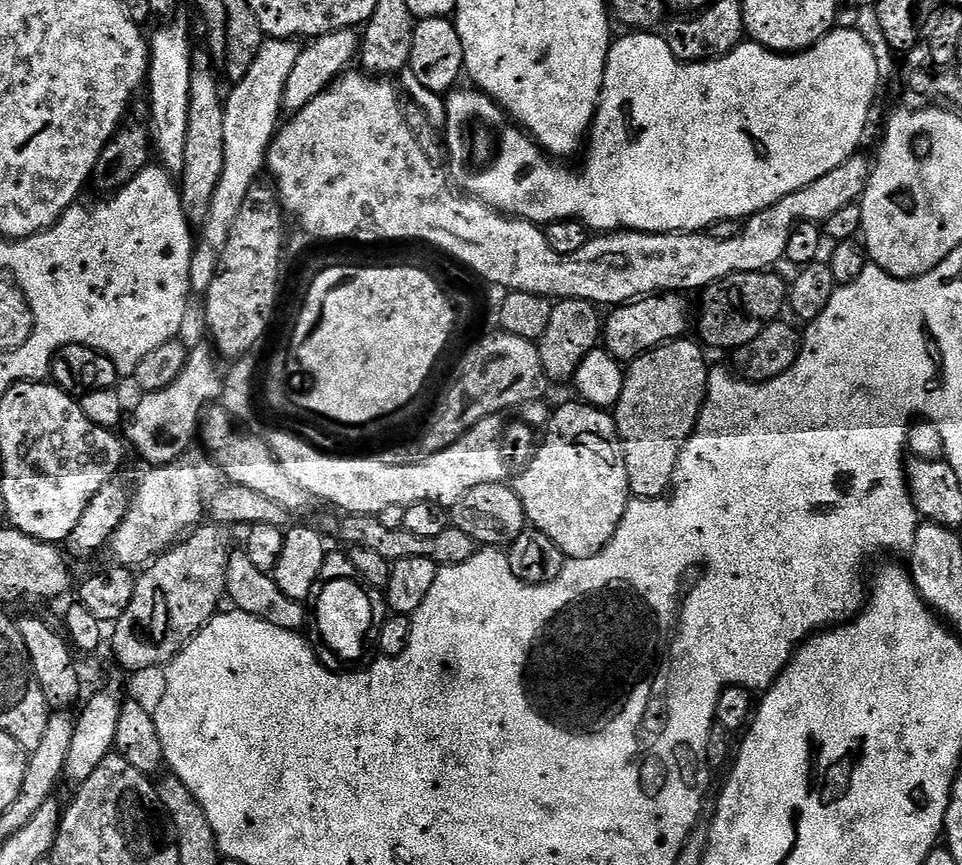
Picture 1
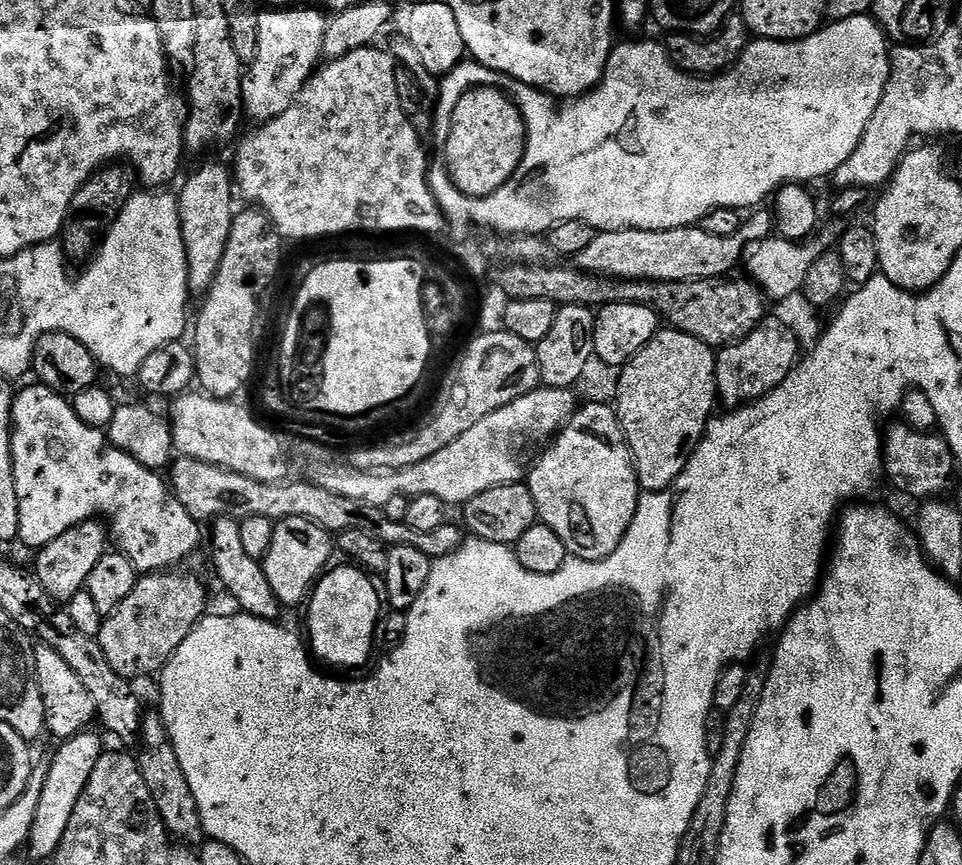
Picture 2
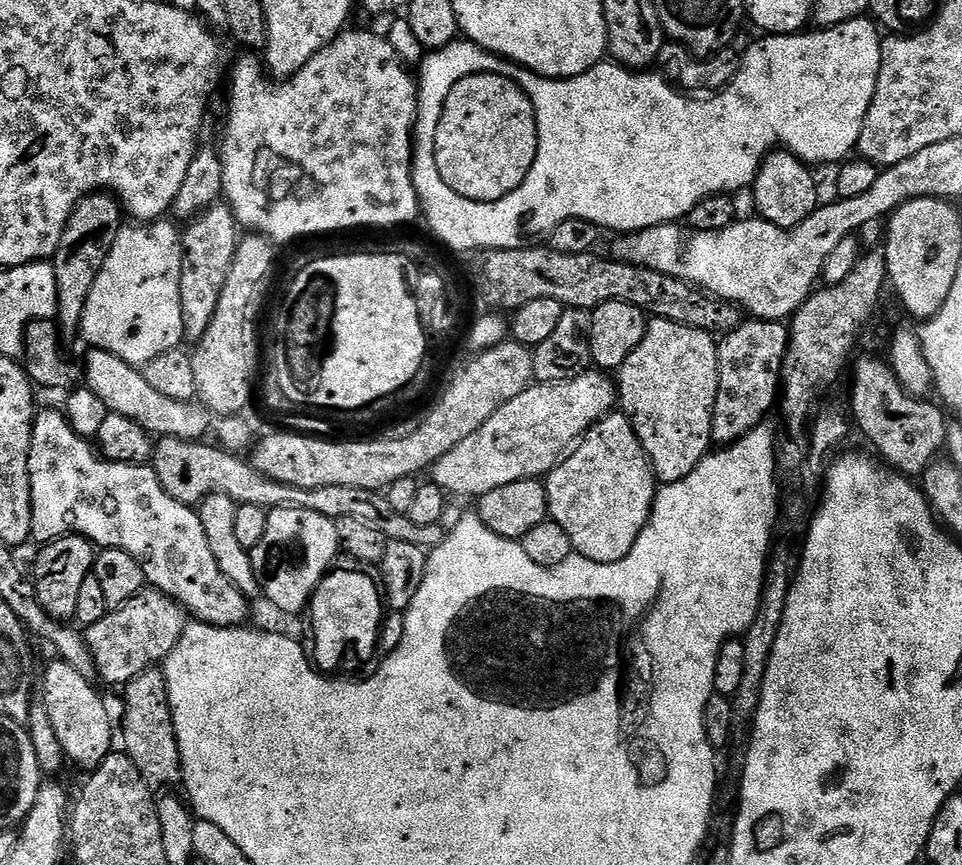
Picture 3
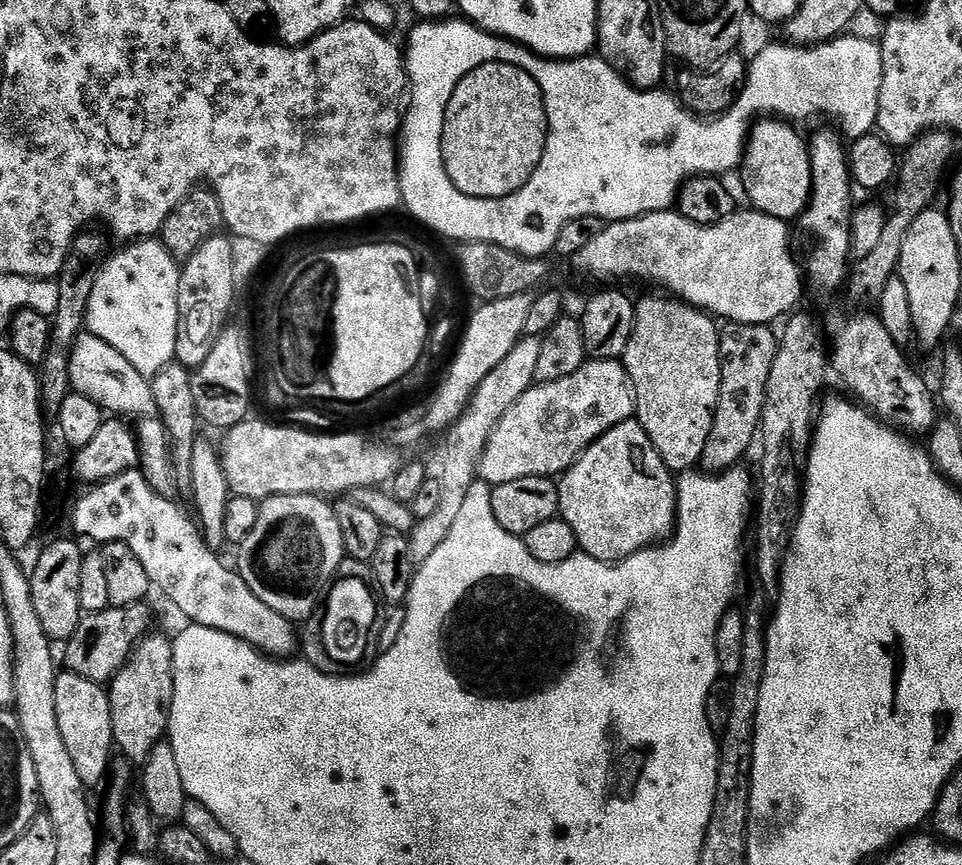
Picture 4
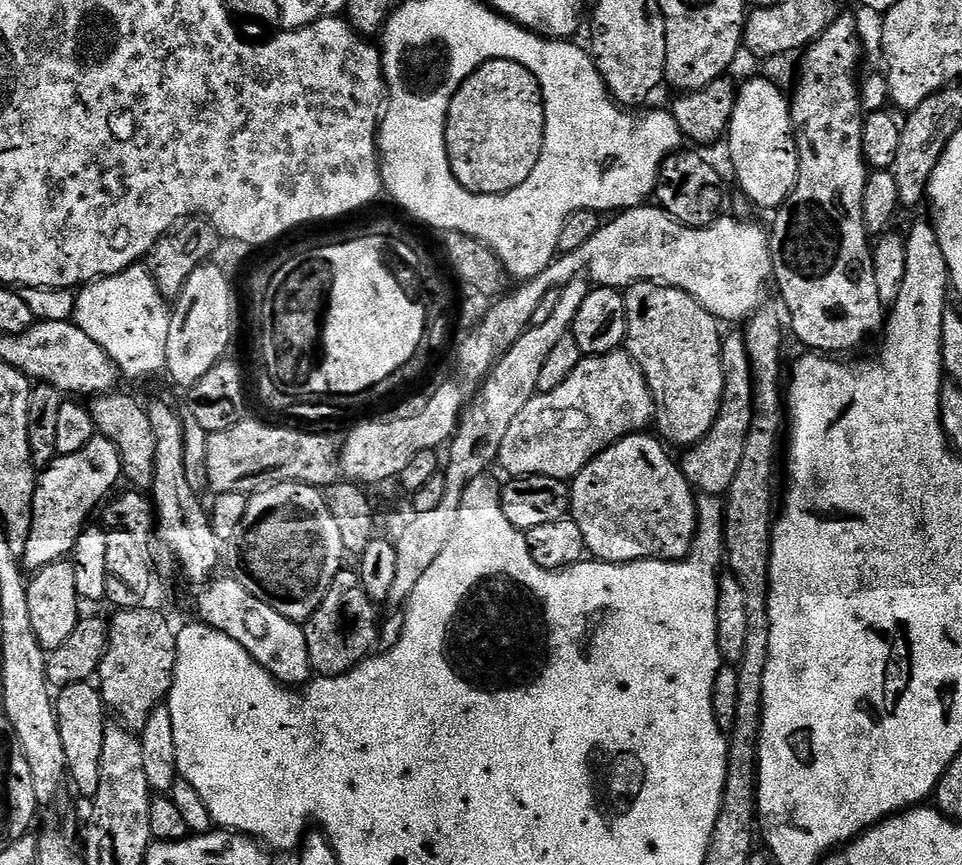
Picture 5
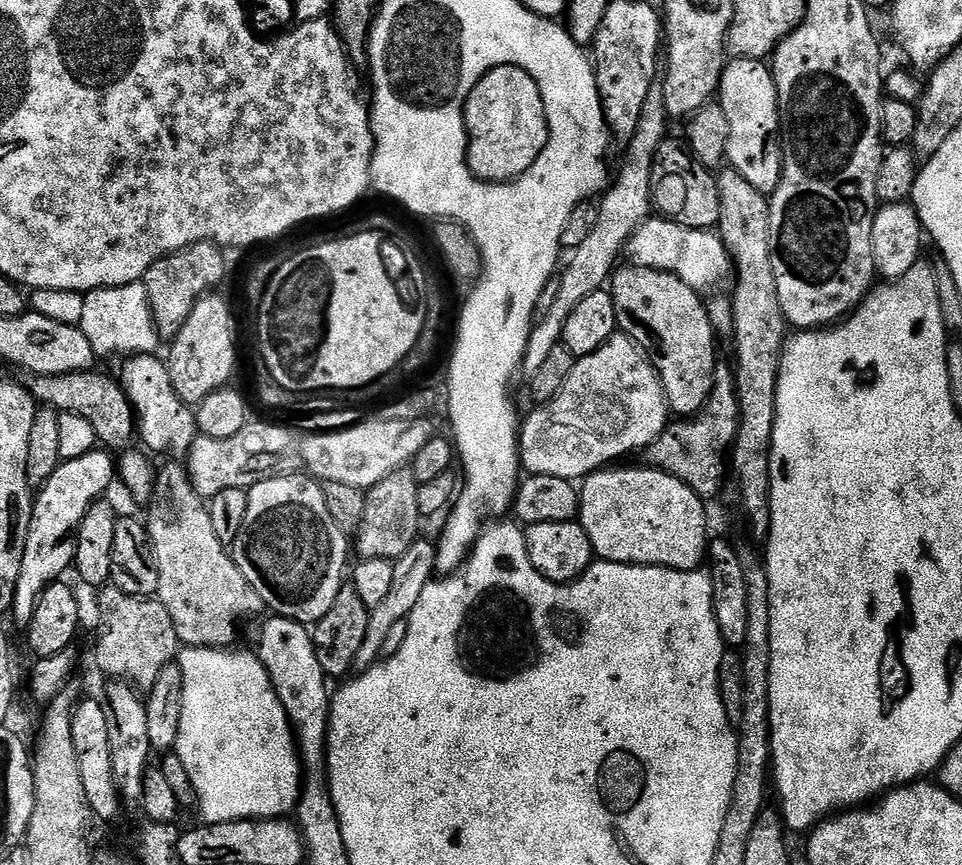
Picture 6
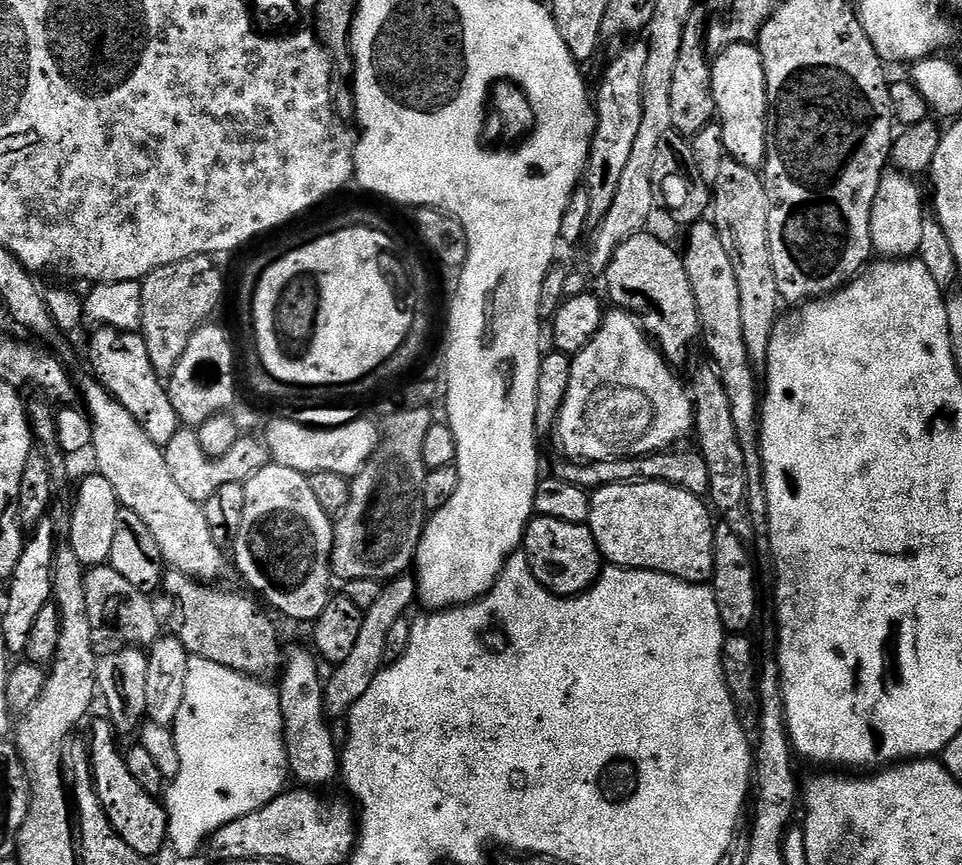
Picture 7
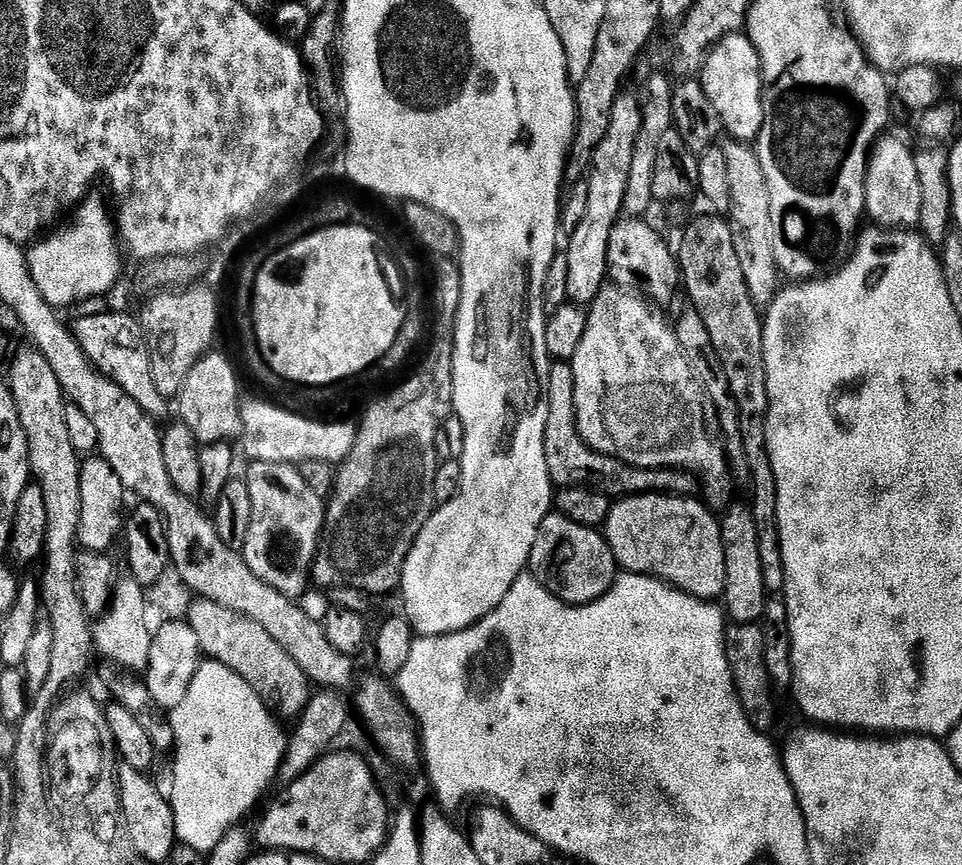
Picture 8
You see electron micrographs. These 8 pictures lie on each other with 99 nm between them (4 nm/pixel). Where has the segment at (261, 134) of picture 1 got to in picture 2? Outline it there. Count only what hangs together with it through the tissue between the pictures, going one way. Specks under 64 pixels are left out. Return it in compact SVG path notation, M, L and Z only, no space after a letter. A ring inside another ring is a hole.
M319 7L268 8L258 18L258 50L242 82L242 112L252 122L273 120L290 110L293 100L316 70L324 53L329 17Z

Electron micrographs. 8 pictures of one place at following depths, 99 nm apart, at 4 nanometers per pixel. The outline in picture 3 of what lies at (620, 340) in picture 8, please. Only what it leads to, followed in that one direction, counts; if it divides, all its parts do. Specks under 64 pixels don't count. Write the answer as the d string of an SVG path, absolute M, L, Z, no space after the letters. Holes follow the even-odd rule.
M589 370L566 382L533 382L518 398L510 398L506 406L486 418L466 442L458 442L454 450L432 465L431 483L442 486L453 497L479 498L510 482L547 477L564 461L573 445L613 411L618 388L604 376L607 375L603 371Z

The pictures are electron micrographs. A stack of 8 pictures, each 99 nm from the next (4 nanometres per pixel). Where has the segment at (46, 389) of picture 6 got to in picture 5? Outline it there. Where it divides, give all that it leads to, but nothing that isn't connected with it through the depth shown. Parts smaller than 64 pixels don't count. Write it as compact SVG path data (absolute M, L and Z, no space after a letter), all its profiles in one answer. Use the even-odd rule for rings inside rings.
M113 390L105 392L93 399L90 404L90 411L94 418L94 426L97 433L106 438L110 438L110 442L114 442L114 446L118 446L118 454L122 458L125 481L129 480L131 487L136 490L151 489L154 482L154 458L156 454L156 446L154 444L154 426L148 417L147 407L142 403L139 404L132 396L127 396L121 390Z

